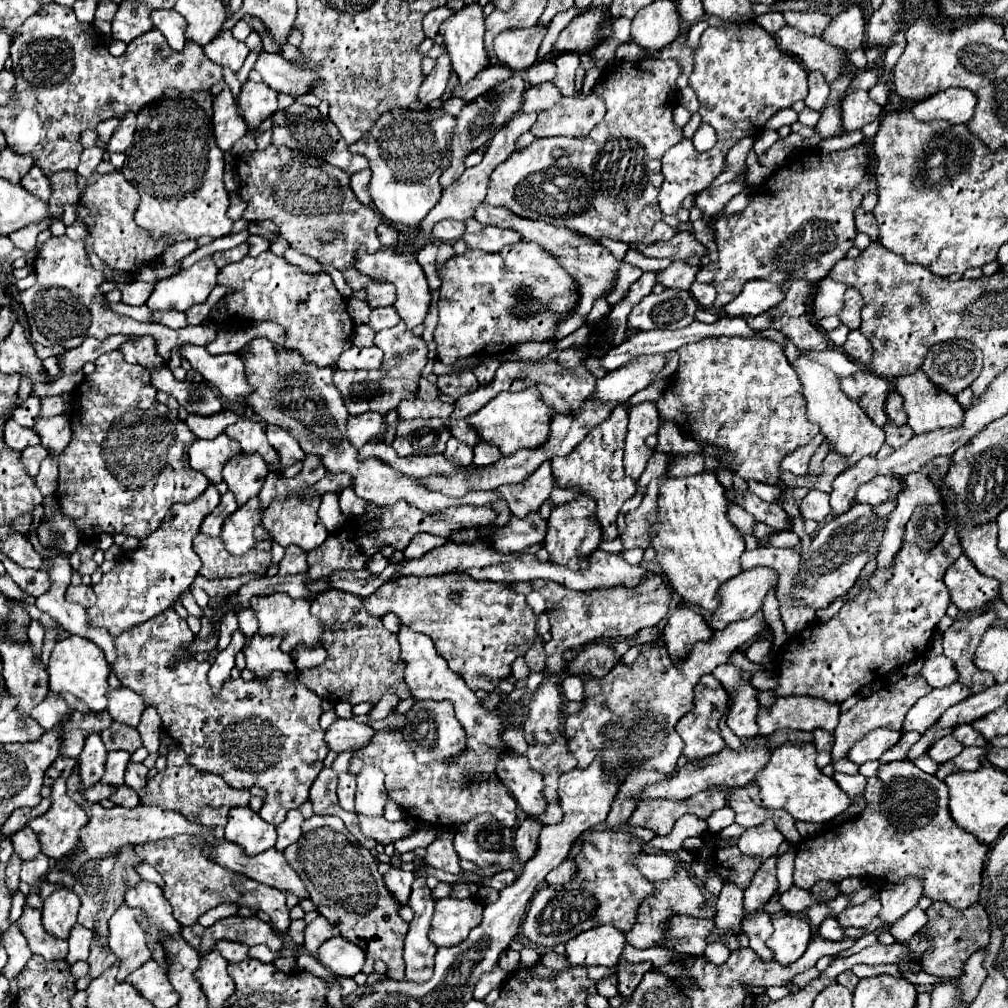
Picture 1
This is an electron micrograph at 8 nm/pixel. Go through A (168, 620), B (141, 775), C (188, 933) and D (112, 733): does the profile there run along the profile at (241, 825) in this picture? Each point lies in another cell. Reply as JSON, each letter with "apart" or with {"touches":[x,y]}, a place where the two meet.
{"A":{"touches":[265,820]},"B":"apart","C":"apart","D":"apart"}

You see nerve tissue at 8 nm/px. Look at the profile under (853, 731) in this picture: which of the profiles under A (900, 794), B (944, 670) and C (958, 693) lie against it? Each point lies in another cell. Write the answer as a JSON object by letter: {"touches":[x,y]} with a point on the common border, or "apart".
{"A":"apart","B":{"touches":[926,680]},"C":{"touches":[912,706]}}

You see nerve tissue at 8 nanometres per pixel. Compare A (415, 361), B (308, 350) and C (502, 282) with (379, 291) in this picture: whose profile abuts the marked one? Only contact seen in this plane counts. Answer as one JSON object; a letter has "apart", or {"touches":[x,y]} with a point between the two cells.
{"A":"apart","B":"apart","C":"apart"}

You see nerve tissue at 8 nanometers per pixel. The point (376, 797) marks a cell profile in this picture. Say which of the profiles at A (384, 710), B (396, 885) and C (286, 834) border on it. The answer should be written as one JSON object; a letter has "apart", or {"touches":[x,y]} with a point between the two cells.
{"A":"apart","B":"apart","C":"apart"}

